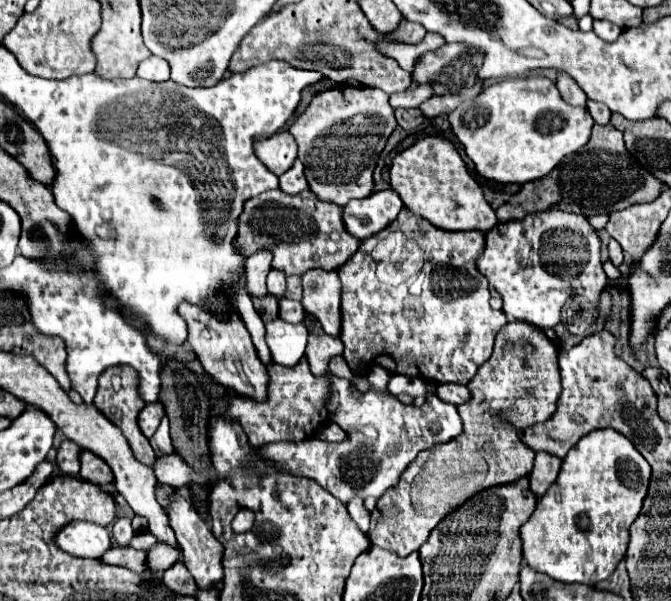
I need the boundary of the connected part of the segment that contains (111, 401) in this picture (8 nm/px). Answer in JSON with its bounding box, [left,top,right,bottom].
[95,367,155,465]

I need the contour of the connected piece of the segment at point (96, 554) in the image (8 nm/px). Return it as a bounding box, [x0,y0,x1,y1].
[55,521,111,559]

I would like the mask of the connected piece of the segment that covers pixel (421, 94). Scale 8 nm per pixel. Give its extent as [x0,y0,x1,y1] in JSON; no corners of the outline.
[389,85,433,110]

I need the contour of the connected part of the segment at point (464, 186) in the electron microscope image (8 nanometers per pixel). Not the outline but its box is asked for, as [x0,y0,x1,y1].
[389,135,497,233]

